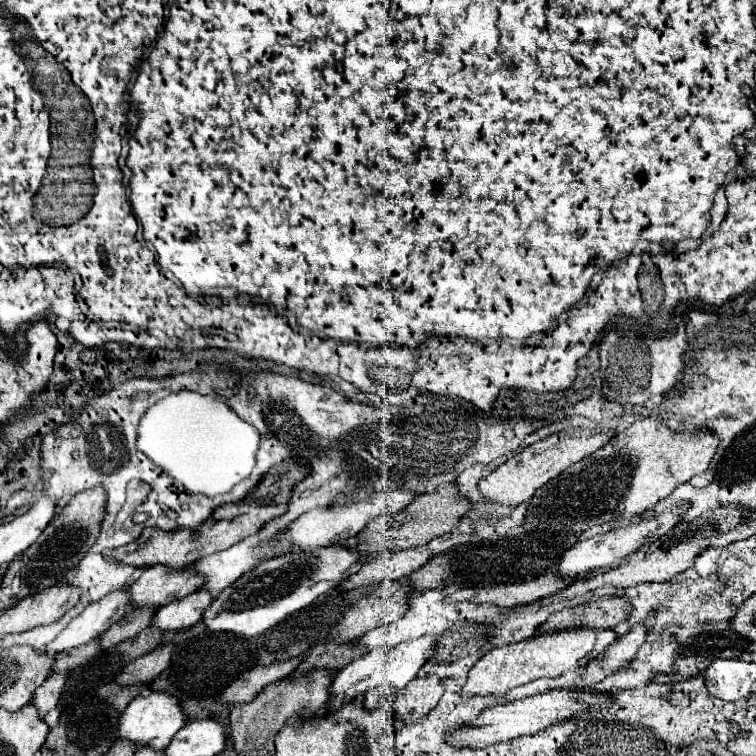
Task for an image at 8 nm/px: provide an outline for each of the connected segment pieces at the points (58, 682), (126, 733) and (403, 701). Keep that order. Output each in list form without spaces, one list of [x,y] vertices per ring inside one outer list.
[[[53,673],[49,675],[49,679],[35,691],[35,697],[33,697],[33,705],[37,705],[39,713],[45,717],[49,709],[53,709],[61,697],[61,691],[63,691],[63,685],[67,681],[69,673]]]
[[[147,691],[143,695],[137,695],[131,705],[121,713],[119,719],[119,737],[129,739],[137,743],[137,747],[151,745],[153,749],[165,749],[175,733],[187,723],[187,715],[183,707],[179,705],[179,699],[165,691]]]
[[[437,675],[417,677],[403,691],[395,693],[393,709],[403,723],[415,723],[427,715],[443,695],[443,685]]]

